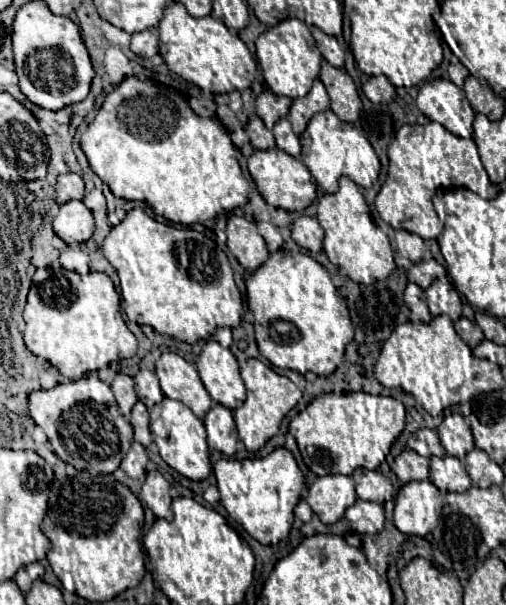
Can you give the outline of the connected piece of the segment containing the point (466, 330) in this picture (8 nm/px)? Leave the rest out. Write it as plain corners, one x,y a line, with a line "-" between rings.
462,317
462,319
458,319
458,323
454,323
454,327
456,327
456,331
458,331
458,335
468,343
468,347
476,347
482,339
484,339
484,335
482,335
482,329
476,325
476,323
472,323
472,321
468,321
466,317

